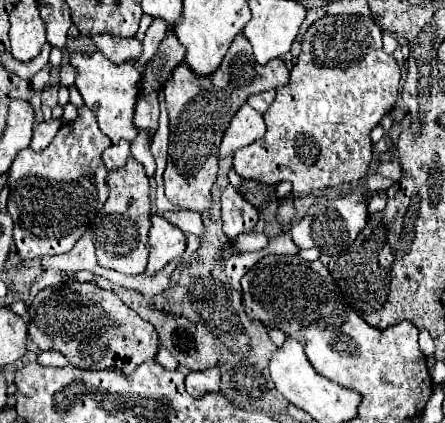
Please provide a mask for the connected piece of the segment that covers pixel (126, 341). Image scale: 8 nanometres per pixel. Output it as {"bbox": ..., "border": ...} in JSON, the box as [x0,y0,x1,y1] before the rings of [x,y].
{"bbox":[28,286,160,374],"border":[[[96,286],[96,298],[92,302],[60,302],[60,300],[42,300],[32,302],[28,320],[28,334],[32,342],[40,350],[56,350],[68,358],[72,366],[80,366],[82,370],[120,370],[124,374],[132,374],[136,366],[154,360],[160,348],[158,332],[152,324],[142,320],[134,310],[130,310],[112,290],[104,290]]]}

